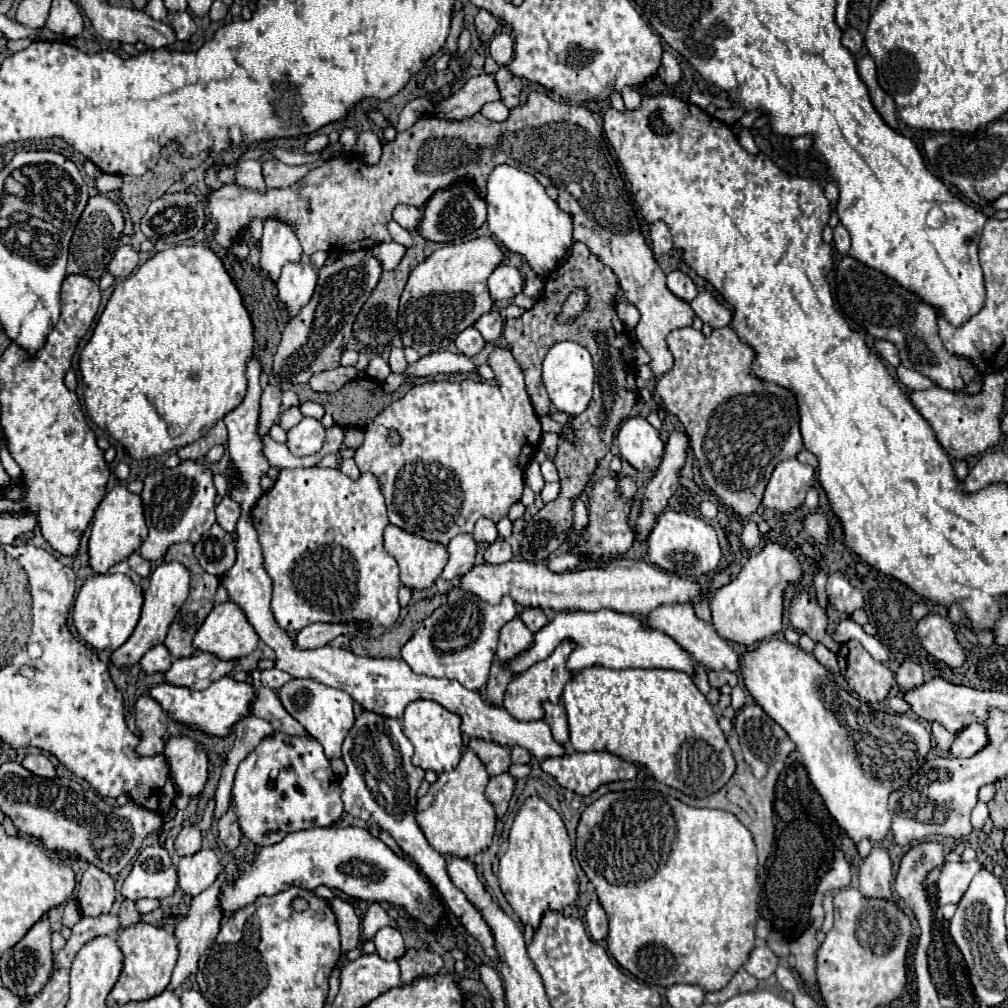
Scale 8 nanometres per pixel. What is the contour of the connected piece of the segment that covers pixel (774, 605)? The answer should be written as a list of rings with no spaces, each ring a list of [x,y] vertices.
[[[766,544],[758,556],[752,556],[740,574],[726,586],[718,588],[710,600],[712,628],[720,638],[742,646],[756,646],[782,630],[782,592],[802,576],[802,568],[792,552],[778,544]]]

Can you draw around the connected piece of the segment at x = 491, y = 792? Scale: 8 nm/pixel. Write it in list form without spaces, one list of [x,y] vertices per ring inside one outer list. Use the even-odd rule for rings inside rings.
[[[504,772],[500,776],[492,776],[488,786],[486,786],[486,796],[490,798],[490,802],[496,806],[496,814],[498,818],[502,818],[508,810],[508,802],[514,794],[516,788],[516,778],[510,772]]]

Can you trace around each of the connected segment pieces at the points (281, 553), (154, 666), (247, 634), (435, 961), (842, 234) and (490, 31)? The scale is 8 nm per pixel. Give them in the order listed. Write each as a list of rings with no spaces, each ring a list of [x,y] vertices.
[[[336,468],[280,470],[276,484],[256,502],[252,516],[264,554],[264,568],[274,580],[272,612],[280,628],[294,634],[314,622],[366,620],[372,626],[392,626],[398,620],[398,564],[382,544],[388,516],[378,480],[372,474],[360,474],[358,480],[350,480]]]
[[[156,644],[154,648],[150,648],[142,660],[142,670],[146,674],[154,674],[154,672],[166,672],[172,666],[172,656],[168,652],[168,648],[164,648],[164,644]]]
[[[232,600],[216,604],[194,636],[200,652],[210,652],[222,660],[248,656],[258,646],[258,634],[244,616],[242,608]]]
[[[410,948],[410,950],[406,950],[406,954],[402,958],[398,958],[398,964],[402,970],[402,982],[410,984],[418,976],[432,976],[432,974],[440,972],[440,968],[444,966],[444,960],[436,952]]]
[[[838,224],[838,226],[834,228],[834,246],[836,246],[836,250],[842,252],[842,254],[846,254],[848,248],[850,248],[850,234],[848,234],[848,230],[846,230],[842,224]]]
[[[480,10],[474,18],[475,29],[481,42],[489,42],[494,36],[494,30],[498,26],[498,20],[488,12],[488,10]]]

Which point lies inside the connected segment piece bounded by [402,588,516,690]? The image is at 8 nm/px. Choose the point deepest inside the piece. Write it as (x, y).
(459, 642)

